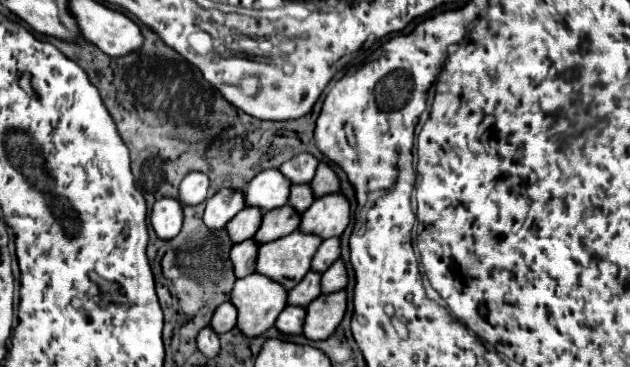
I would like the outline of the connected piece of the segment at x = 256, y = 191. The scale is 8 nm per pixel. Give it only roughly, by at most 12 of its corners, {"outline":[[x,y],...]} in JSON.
{"outline":[[280,169],[260,171],[246,205],[270,211],[288,203],[290,181]]}

